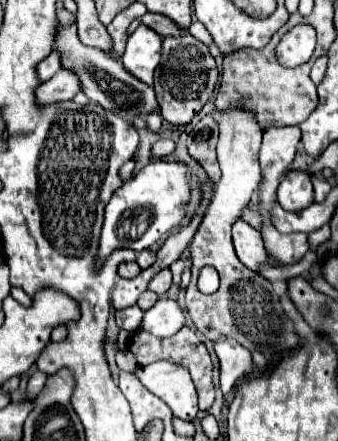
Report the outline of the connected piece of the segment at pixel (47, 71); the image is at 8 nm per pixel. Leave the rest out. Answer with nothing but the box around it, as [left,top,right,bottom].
[39,51,61,81]

